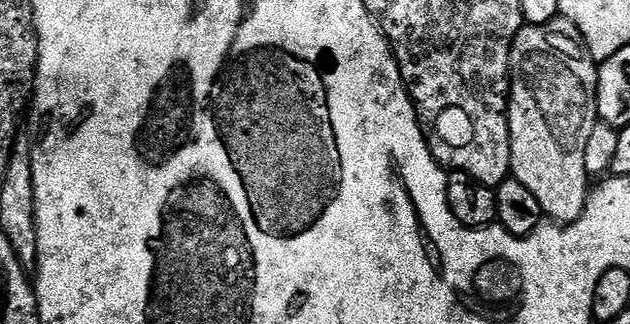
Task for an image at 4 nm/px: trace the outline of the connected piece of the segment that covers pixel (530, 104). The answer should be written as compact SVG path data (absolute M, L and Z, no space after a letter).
M556 17L550 19L548 23L541 25L524 25L517 33L517 37L511 46L511 69L509 72L509 102L507 104L507 124L511 134L511 175L537 197L537 205L541 205L544 216L548 220L554 221L560 225L566 225L577 221L587 204L589 194L589 176L585 169L585 145L589 141L589 136L593 133L596 123L600 122L598 111L598 79L599 67L597 61L587 52L583 45L583 40L579 30L567 19Z

